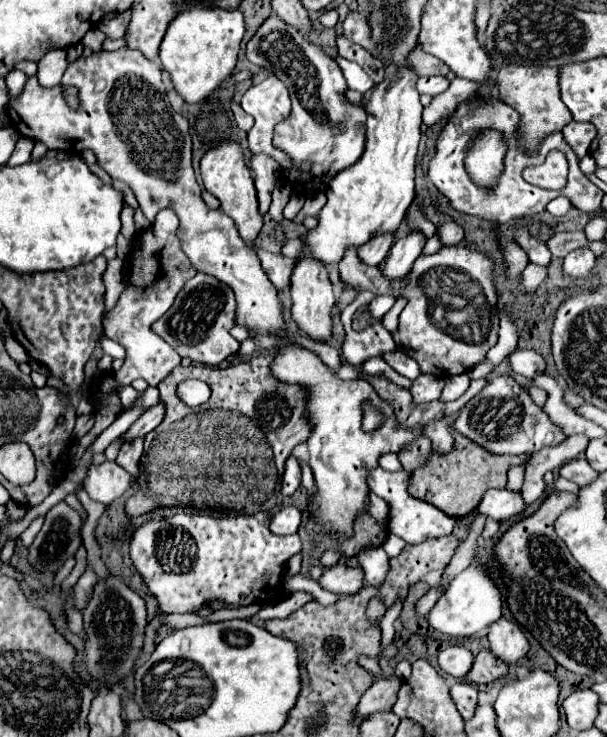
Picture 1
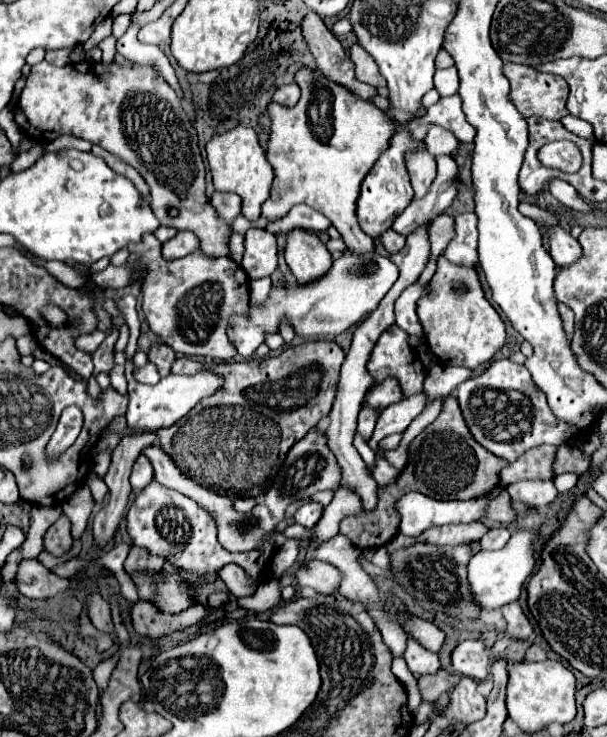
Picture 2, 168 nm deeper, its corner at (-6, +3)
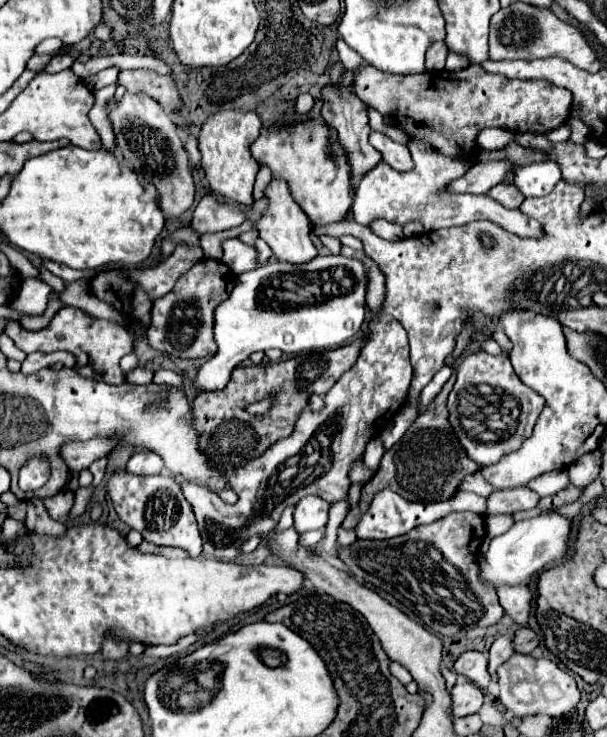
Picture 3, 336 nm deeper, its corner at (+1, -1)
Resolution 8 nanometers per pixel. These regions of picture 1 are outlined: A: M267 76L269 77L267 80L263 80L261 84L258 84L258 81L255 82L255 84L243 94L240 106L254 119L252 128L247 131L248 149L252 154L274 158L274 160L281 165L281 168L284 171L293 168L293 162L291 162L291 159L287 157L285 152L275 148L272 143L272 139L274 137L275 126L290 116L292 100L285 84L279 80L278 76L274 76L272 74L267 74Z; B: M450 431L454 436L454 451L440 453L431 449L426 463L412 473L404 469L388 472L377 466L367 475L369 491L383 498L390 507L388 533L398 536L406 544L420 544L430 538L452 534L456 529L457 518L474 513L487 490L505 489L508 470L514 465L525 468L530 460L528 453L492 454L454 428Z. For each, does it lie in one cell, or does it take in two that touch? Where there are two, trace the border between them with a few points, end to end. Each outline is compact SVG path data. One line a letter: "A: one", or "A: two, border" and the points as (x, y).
A: one
B: two, border (410, 473), (406, 488), (409, 493), (414, 497), (432, 503), (448, 515), (456, 518)

